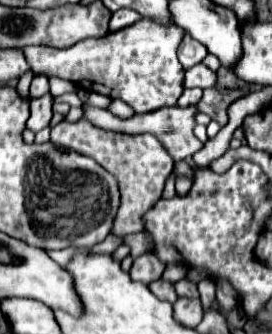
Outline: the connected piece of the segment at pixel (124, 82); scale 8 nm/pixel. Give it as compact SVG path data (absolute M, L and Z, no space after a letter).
M142 18L134 26L110 32L102 38L86 38L70 48L26 46L22 48L34 74L50 74L70 80L86 92L98 92L108 98L124 100L136 114L152 112L164 106L176 106L182 94L184 68L178 62L176 48L182 42L184 30L176 24L160 26Z

